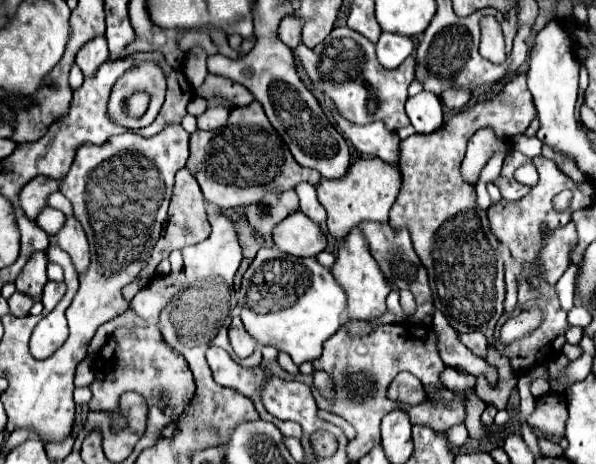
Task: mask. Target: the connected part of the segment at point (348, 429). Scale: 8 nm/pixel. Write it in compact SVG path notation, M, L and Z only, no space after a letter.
M318 410L318 416L322 420L331 422L332 424L335 424L336 426L341 427L341 429L346 434L346 436L349 440L352 440L355 438L356 432L355 432L354 428L343 418L341 418L333 413L323 411L323 410Z

